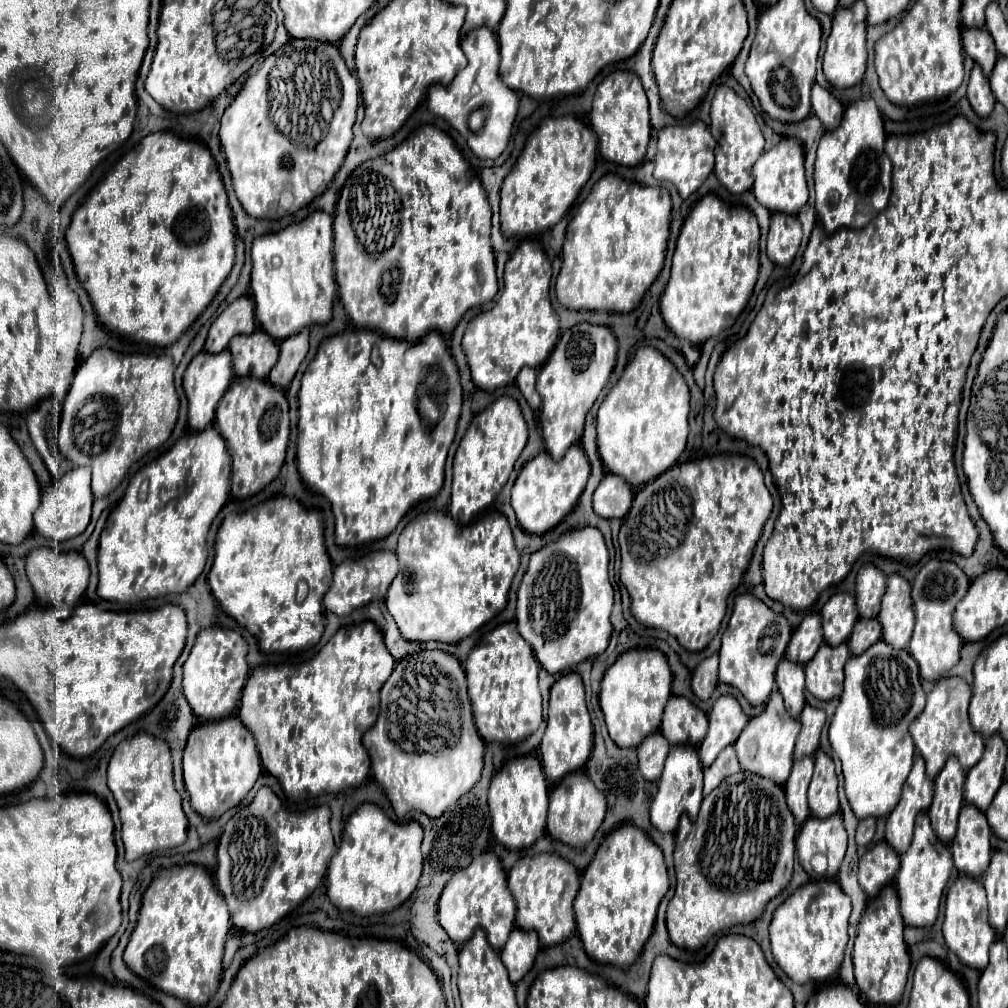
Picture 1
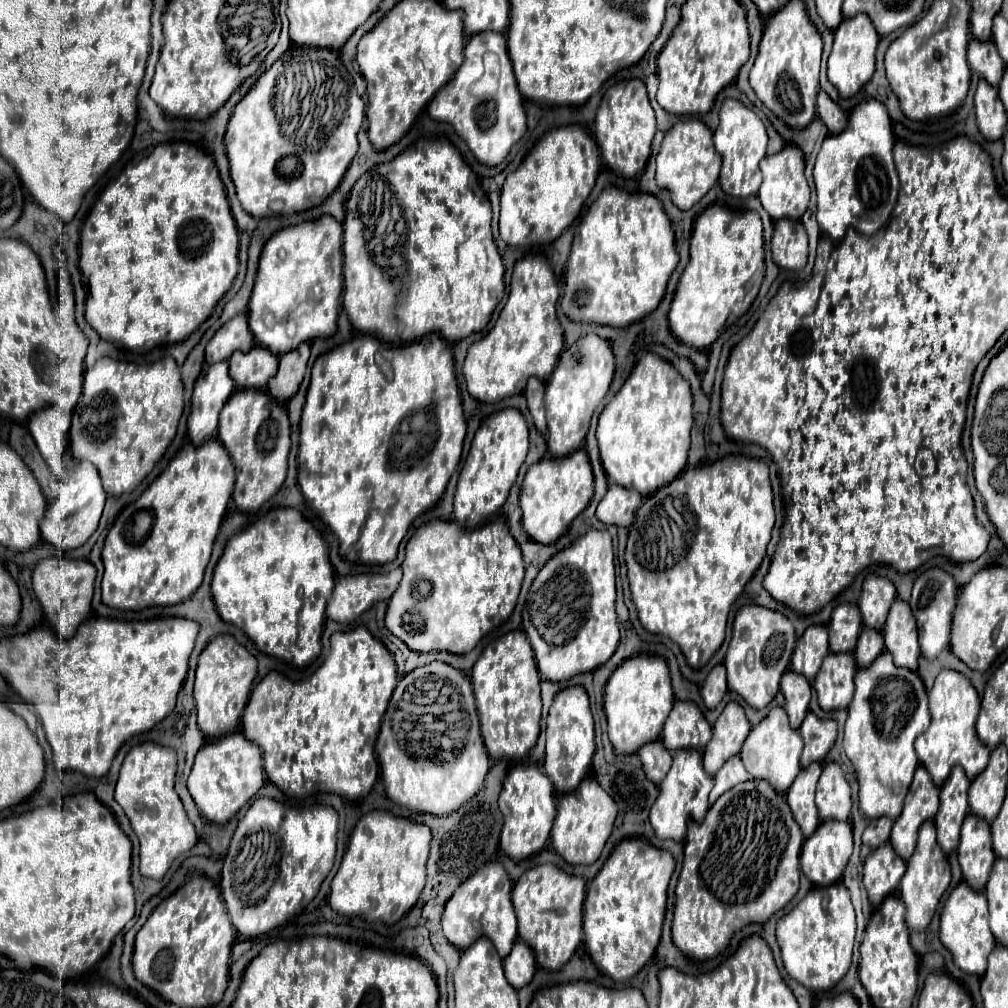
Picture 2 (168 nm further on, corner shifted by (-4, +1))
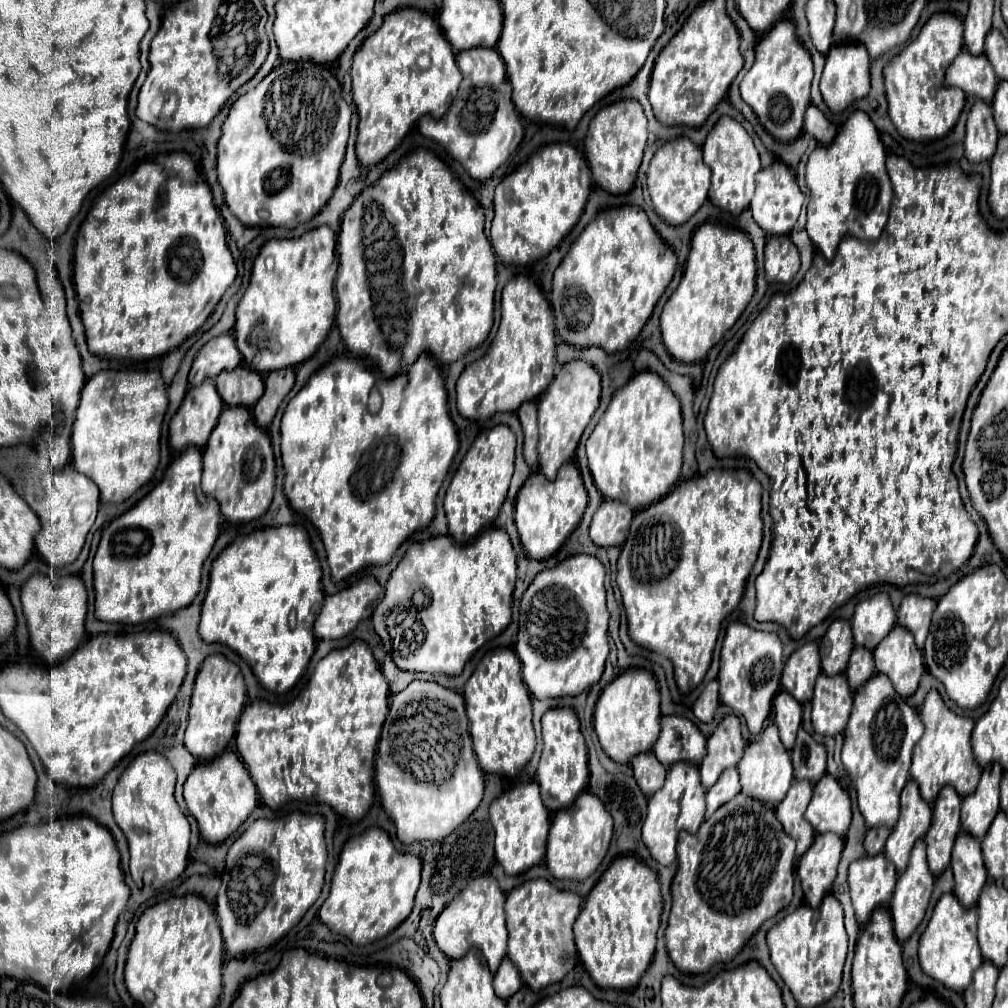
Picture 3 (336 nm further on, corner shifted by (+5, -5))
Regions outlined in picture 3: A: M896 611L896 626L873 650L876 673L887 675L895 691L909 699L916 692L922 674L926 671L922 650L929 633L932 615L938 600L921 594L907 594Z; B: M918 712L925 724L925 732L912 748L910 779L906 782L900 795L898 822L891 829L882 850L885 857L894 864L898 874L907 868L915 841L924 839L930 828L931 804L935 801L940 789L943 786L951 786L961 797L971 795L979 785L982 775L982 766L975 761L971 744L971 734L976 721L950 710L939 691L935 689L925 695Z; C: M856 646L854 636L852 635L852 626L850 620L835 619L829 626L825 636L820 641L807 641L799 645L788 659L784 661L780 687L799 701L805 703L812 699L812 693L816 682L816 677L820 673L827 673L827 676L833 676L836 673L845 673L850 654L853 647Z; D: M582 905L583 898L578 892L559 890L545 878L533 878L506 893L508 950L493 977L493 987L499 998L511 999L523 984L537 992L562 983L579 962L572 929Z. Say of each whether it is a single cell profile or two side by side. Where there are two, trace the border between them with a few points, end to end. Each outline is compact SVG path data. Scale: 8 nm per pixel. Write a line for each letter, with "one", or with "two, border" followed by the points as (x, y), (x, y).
A: two, border (896, 625), (901, 625), (911, 634), (914, 644), (921, 651)
B: two, border (910, 779), (916, 782), (920, 795), (930, 804)
C: two, border (818, 641), (817, 647), (822, 672)
D: two, border (506, 956), (518, 970), (523, 983)

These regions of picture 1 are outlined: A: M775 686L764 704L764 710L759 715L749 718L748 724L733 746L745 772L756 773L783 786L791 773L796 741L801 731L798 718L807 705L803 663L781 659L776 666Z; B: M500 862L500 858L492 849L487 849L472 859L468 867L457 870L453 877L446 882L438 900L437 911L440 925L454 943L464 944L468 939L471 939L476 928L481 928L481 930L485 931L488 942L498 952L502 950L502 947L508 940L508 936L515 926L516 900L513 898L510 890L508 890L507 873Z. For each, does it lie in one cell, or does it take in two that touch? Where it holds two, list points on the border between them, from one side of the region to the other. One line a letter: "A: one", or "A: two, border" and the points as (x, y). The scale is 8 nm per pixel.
A: two, border (776, 687), (781, 695), (785, 709), (791, 716), (797, 719)
B: one

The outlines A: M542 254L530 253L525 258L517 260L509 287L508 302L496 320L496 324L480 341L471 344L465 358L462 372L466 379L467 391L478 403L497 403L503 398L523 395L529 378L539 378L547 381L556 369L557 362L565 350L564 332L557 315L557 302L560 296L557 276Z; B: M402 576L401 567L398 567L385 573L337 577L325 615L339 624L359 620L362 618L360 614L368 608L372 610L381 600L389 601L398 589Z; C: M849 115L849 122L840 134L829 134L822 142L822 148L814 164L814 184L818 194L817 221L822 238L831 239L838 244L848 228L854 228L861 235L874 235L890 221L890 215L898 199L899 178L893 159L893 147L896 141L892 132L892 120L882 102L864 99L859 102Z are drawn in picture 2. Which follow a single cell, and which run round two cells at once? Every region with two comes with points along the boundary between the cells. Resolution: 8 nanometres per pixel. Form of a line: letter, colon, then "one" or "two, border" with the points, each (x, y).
A: one
B: one
C: one

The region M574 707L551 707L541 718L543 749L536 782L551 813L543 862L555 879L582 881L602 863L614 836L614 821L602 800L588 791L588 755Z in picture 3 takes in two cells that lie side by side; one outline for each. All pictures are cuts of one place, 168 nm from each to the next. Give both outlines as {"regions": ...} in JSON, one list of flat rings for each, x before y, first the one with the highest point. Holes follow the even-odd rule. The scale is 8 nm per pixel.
{"regions":[[[551,707,541,718,543,749,535,779,540,786,543,803,551,814,570,805,588,787,588,751,577,717,574,707]],[[584,789,575,801,551,814,543,862,555,879,582,881,592,876,602,863,614,836,614,821,602,800]]]}

